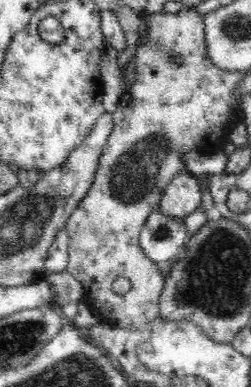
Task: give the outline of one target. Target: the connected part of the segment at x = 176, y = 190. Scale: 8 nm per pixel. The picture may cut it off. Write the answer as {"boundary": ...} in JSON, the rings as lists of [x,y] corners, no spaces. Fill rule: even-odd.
{"boundary":[[[189,170],[177,172],[165,187],[160,201],[160,211],[174,221],[186,221],[187,217],[202,205],[202,192],[198,177]]]}

